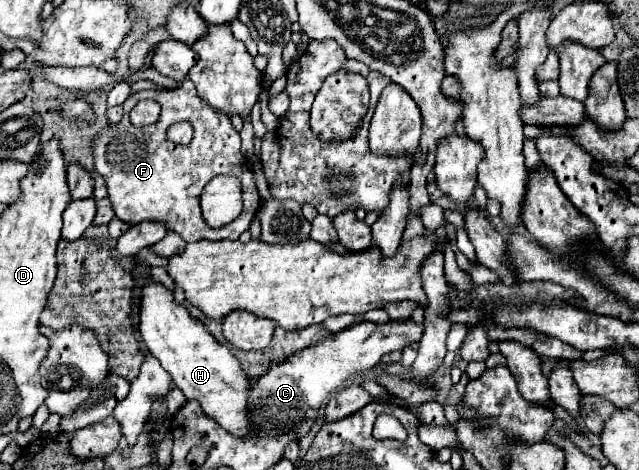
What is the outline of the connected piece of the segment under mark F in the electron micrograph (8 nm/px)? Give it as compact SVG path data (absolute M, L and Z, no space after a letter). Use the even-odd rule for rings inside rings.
M186 79L184 85L178 89L138 91L130 95L124 101L122 121L110 125L108 129L102 129L102 133L92 139L92 155L96 173L106 179L108 197L112 199L118 219L130 225L142 221L162 221L170 227L170 231L182 235L188 243L200 239L238 239L240 233L248 229L260 207L258 189L254 185L250 167L240 151L240 133L232 127L230 117L224 117L224 113L212 109L206 101L198 97L196 87L190 79ZM142 99L158 101L162 105L162 113L156 123L134 127L128 113ZM178 121L188 121L194 127L194 139L186 147L170 143L166 139L168 127ZM216 175L236 175L238 179L242 179L244 193L244 211L238 219L222 229L210 229L200 211L200 193L206 183Z

